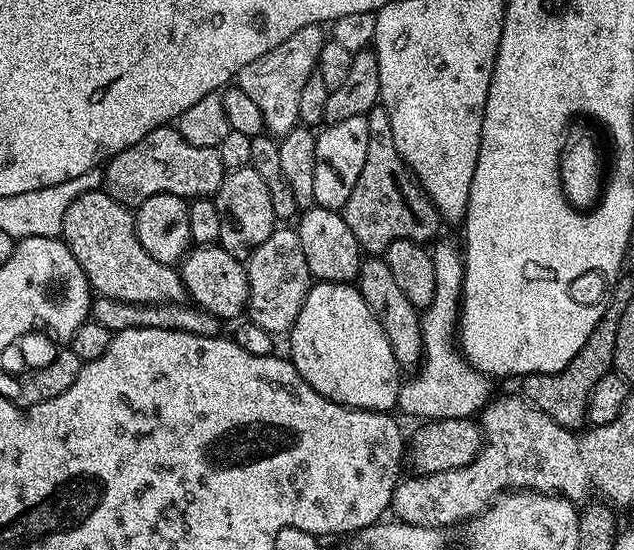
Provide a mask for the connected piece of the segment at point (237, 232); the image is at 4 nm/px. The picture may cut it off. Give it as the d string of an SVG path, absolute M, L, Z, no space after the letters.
M240 168L234 172L226 172L219 190L215 194L219 210L219 246L227 250L227 254L238 258L247 258L267 238L271 238L278 223L275 210L271 210L271 194L267 194L267 186L253 168Z

